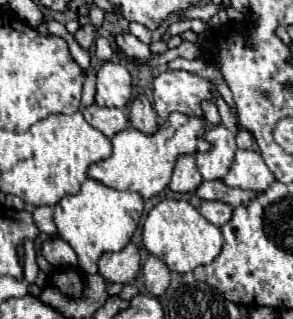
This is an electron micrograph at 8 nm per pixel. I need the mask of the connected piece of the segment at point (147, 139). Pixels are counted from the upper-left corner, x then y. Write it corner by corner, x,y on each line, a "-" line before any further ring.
171,114
169,118
171,118
171,124
165,124
153,136
145,136
143,132
133,128
119,132
115,136
115,152
111,154
111,158
91,164
87,172
89,178
103,182
105,186
115,190
139,192
145,200
157,196
171,182
171,172
173,172
177,156
189,150
189,138
183,130
191,130
191,154
197,150
209,150
209,144
201,138
205,132
205,120
187,118
183,114

